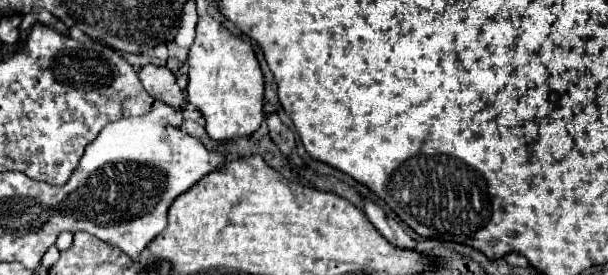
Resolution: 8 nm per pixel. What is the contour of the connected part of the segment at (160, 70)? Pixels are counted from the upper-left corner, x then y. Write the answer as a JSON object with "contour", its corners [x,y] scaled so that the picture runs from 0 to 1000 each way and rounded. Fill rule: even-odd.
{"contour":[[[242,233],[229,255],[229,284],[232,284],[232,305],[238,313],[238,327],[252,356],[258,356],[285,393],[294,393],[298,371],[304,371],[301,335],[291,305],[291,284],[278,247]]]}

